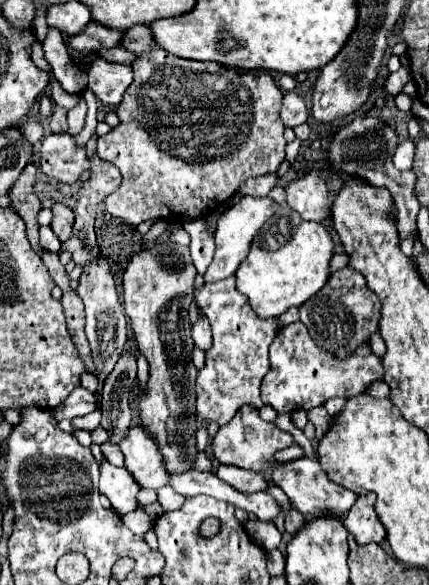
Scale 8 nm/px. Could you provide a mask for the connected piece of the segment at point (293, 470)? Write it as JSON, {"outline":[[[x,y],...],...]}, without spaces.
{"outline":[[[299,458],[299,460],[291,460],[291,462],[285,462],[283,466],[279,466],[275,472],[273,472],[273,480],[271,480],[275,486],[279,486],[291,500],[291,506],[295,510],[299,510],[303,516],[311,516],[311,518],[319,518],[319,516],[343,516],[349,512],[349,508],[353,506],[357,494],[331,482],[327,478],[327,474],[323,472],[321,464],[319,462],[313,462],[309,458]]]}

